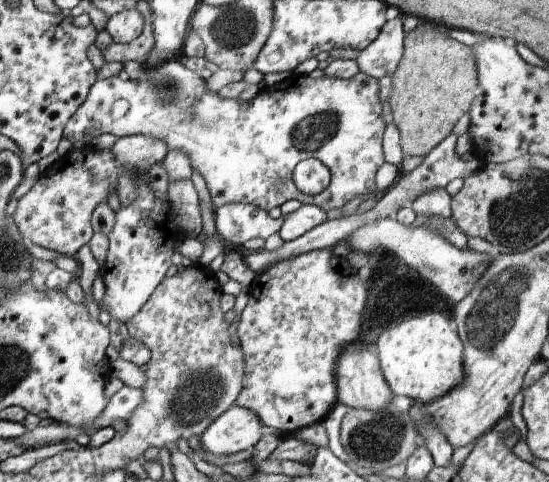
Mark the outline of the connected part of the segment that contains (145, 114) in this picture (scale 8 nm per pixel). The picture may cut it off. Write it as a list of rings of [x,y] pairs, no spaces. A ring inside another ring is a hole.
[[[169,59],[150,69],[144,67],[139,80],[123,80],[119,75],[97,79],[84,103],[69,119],[64,137],[75,146],[92,144],[101,135],[117,138],[143,135],[164,141],[169,151],[189,155],[192,168],[205,179],[213,196],[214,208],[229,203],[249,203],[268,212],[295,198],[303,205],[317,205],[327,212],[343,208],[355,196],[375,190],[375,172],[386,162],[382,147],[385,120],[381,118],[377,92],[377,79],[361,71],[348,79],[290,74],[283,82],[261,88],[254,98],[248,100],[248,106],[242,108],[244,101],[238,101],[235,97],[220,98],[216,92],[210,91],[207,80],[188,69],[184,61]],[[309,157],[320,159],[330,170],[329,186],[316,195],[301,192],[293,180],[297,164]]]

